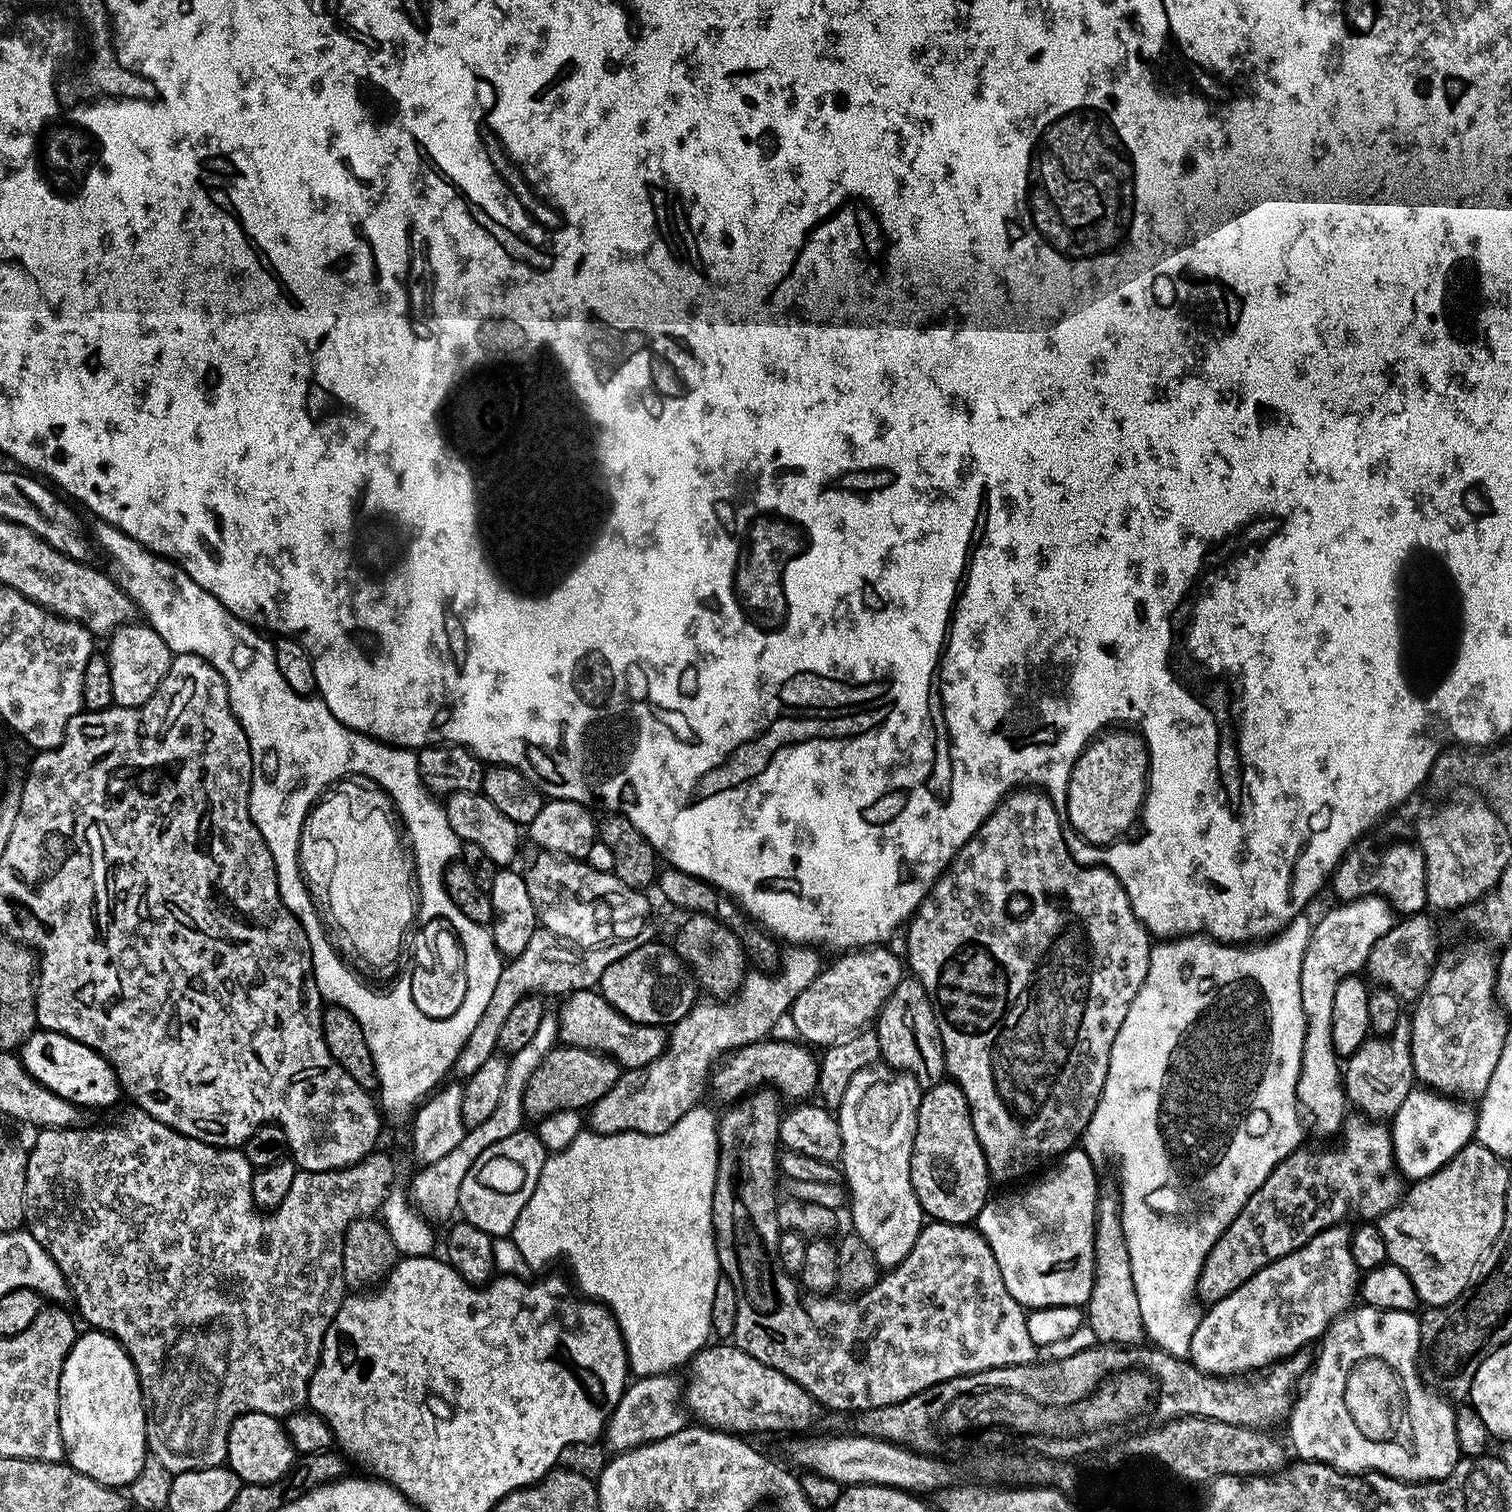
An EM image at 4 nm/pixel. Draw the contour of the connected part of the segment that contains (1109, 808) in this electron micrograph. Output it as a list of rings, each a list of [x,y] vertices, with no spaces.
[[[1116,716],[1116,720],[1104,720],[1096,732],[1091,732],[1088,740],[1080,744],[1080,752],[1072,756],[1072,764],[1068,764],[1068,780],[1064,780],[1064,801],[1062,808],[1057,808],[1058,822],[1062,830],[1062,838],[1066,841],[1073,840],[1085,844],[1096,852],[1108,852],[1111,848],[1120,848],[1120,844],[1144,844],[1144,836],[1148,836],[1148,800],[1152,796],[1152,744],[1148,740],[1148,732],[1144,732],[1144,724],[1140,720],[1128,720]]]

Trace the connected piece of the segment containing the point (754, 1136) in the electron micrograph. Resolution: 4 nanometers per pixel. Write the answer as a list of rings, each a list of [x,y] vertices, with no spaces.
[[[765,1086],[755,1089],[747,1096],[735,1101],[718,1120],[716,1133],[720,1143],[720,1157],[716,1167],[716,1181],[714,1182],[714,1198],[712,1199],[712,1229],[716,1235],[716,1253],[720,1263],[720,1271],[723,1279],[729,1280],[738,1294],[738,1322],[736,1323],[736,1335],[734,1343],[736,1347],[746,1350],[758,1362],[766,1366],[774,1366],[786,1378],[798,1382],[802,1390],[806,1390],[815,1398],[816,1403],[825,1409],[833,1408],[839,1414],[851,1414],[853,1412],[865,1412],[871,1408],[881,1408],[902,1402],[938,1382],[953,1380],[959,1376],[969,1376],[975,1372],[985,1372],[991,1368],[1009,1368],[1019,1364],[1032,1364],[1038,1355],[1036,1344],[1030,1338],[1028,1329],[1028,1312],[1024,1305],[1012,1297],[1010,1290],[1006,1290],[1006,1282],[1002,1282],[1002,1270],[998,1270],[998,1262],[994,1262],[994,1254],[977,1232],[975,1227],[966,1224],[942,1224],[939,1222],[925,1223],[920,1229],[918,1238],[906,1258],[897,1268],[887,1269],[877,1279],[874,1286],[870,1286],[864,1292],[845,1298],[840,1294],[809,1294],[798,1283],[797,1277],[787,1272],[778,1258],[778,1238],[781,1234],[780,1223],[776,1217],[778,1203],[778,1141],[780,1139],[780,1117],[782,1115],[782,1097],[775,1088]]]

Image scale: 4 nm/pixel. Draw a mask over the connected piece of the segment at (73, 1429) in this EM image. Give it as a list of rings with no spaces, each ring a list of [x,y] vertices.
[[[84,1330],[77,1335],[62,1366],[58,1418],[66,1462],[74,1470],[86,1474],[86,1478],[94,1478],[94,1482],[117,1490],[127,1489],[134,1482],[134,1478],[138,1478],[138,1470],[142,1470],[149,1455],[144,1399],[132,1359],[115,1338],[95,1330]]]

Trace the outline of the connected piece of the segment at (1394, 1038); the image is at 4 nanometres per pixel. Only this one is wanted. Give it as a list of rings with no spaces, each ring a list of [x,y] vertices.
[[[1402,1022],[1388,1036],[1373,1035],[1365,1040],[1362,1046],[1358,1046],[1356,1053],[1347,1057],[1342,1068],[1342,1079],[1344,1095],[1353,1109],[1381,1122],[1395,1116],[1398,1106],[1406,1102],[1406,1094],[1412,1092],[1416,1080],[1409,1025]]]

